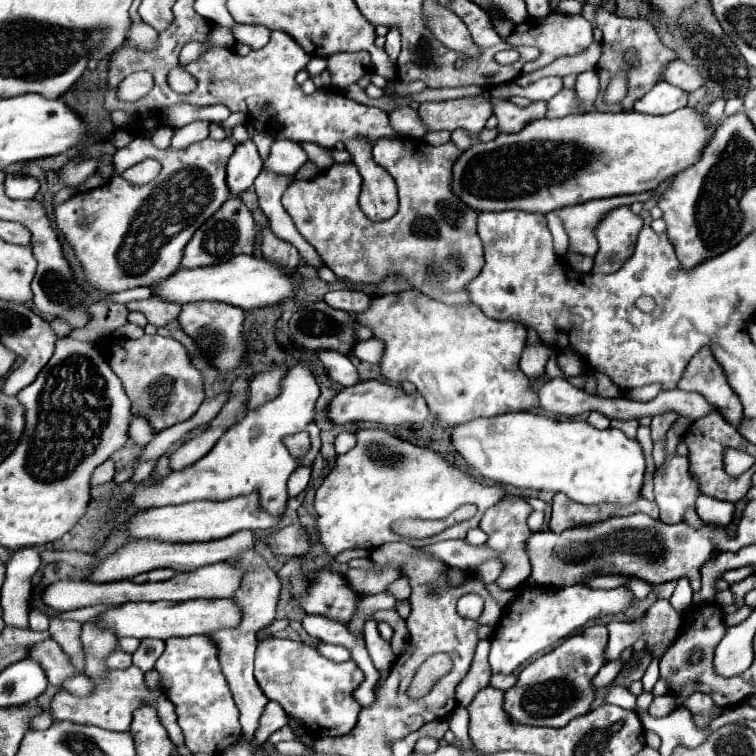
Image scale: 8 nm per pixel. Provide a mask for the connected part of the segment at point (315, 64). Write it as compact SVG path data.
M313 56L309 63L306 66L306 70L308 71L310 77L319 74L320 72L324 71L327 67L327 59Z

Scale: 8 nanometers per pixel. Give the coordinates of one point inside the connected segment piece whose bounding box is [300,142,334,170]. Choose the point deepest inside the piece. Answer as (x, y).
(315, 153)

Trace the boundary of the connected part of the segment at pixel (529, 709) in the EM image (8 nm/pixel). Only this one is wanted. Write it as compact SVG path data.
M594 624L566 638L552 652L530 662L518 678L518 684L506 692L504 706L514 722L530 726L552 726L562 728L570 720L590 712L594 702L592 680L598 670L608 662L604 656L608 644L608 628L604 624Z

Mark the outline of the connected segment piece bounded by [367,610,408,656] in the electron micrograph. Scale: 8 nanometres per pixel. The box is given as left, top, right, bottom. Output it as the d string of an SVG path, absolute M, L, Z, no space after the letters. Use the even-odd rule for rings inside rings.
M378 610L372 616L368 616L367 620L374 620L376 622L388 622L394 628L394 636L390 640L392 650L396 656L404 654L408 650L408 628L406 622L398 616L398 612L394 610Z

